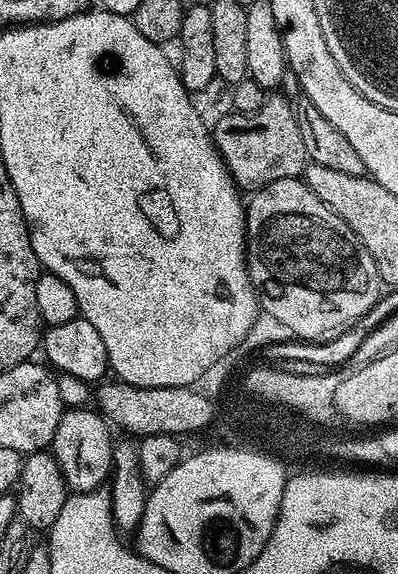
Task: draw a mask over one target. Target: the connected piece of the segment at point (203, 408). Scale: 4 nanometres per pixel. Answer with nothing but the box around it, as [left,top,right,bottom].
[93,382,217,438]

